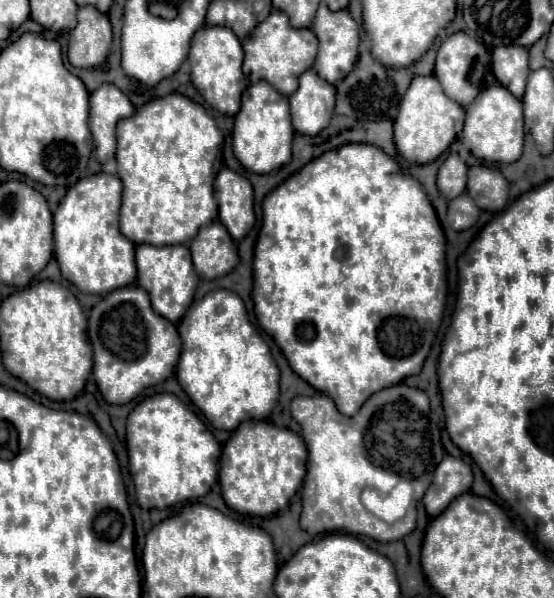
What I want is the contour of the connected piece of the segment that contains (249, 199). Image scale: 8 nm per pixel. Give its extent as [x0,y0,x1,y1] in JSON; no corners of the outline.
[214,167,254,241]

